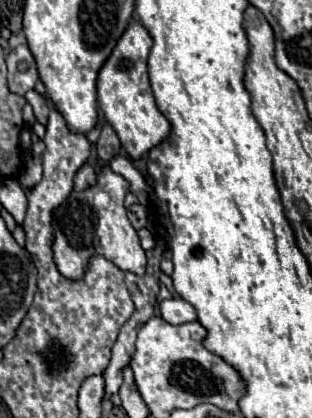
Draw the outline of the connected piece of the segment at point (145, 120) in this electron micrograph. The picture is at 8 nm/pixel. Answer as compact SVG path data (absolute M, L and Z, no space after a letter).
M132 19L132 23L124 31L122 39L118 41L118 45L114 47L112 55L108 57L98 75L98 105L106 121L116 129L122 147L134 161L148 155L150 149L154 149L158 143L162 143L162 139L170 135L170 121L160 113L152 91L148 91L150 47L152 47L150 33L142 27L138 19Z

